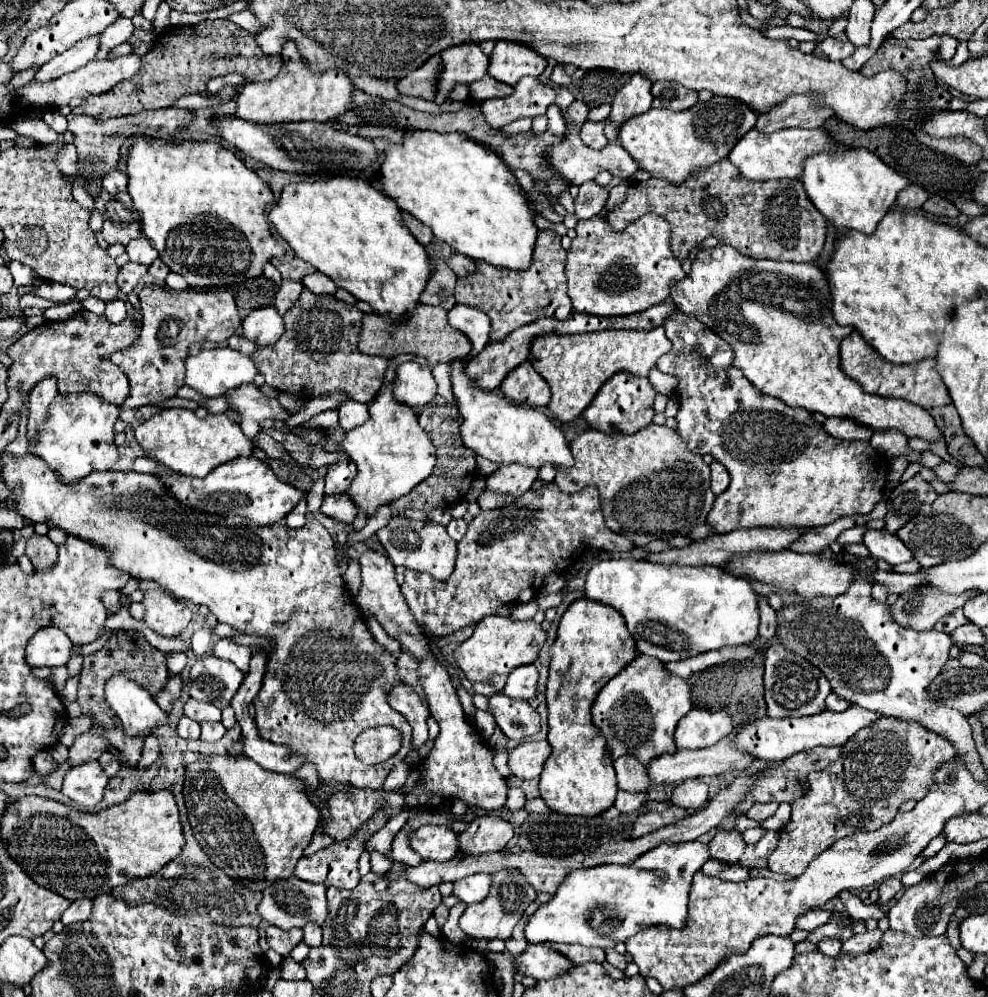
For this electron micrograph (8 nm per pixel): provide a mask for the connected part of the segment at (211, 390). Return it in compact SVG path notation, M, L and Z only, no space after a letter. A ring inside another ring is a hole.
M202 348L198 354L190 354L186 360L186 376L184 376L184 384L196 392L200 392L202 396L222 396L226 390L252 382L254 376L258 374L254 362L250 356L242 356L236 354L234 350L226 348Z

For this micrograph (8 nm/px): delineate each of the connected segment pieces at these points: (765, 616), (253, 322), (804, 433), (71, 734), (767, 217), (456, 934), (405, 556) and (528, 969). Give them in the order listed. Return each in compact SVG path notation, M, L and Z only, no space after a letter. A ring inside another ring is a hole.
M760 596L760 636L762 638L772 638L776 626L776 612L768 604L766 596Z
M264 306L252 310L244 318L242 328L244 328L242 334L246 338L258 342L260 346L268 346L274 344L284 334L284 320L274 306Z
M674 312L666 322L666 336L672 342L672 350L664 354L656 368L660 372L678 376L680 386L676 390L682 400L678 410L676 432L686 440L690 452L710 452L730 472L730 486L716 496L716 502L706 518L714 532L724 534L736 528L760 528L760 526L798 526L812 528L834 522L842 516L870 514L882 500L882 492L888 476L888 460L870 446L870 442L846 442L830 436L822 424L804 408L790 408L778 398L760 394L754 384L732 366L732 350L718 334L706 328L698 318L682 312Z
M81 715L78 718L68 719L64 726L59 741L66 747L70 748L74 743L76 736L88 732L94 725L94 720L86 715Z
M728 158L710 168L696 170L682 184L658 178L632 182L624 204L608 214L608 222L614 230L624 230L628 222L634 222L648 212L670 222L670 246L680 260L684 260L704 238L714 236L718 242L730 244L752 258L816 262L826 240L826 218L814 208L800 180L750 182L738 174Z
M458 902L456 906L450 908L450 914L448 914L448 920L446 924L442 926L442 932L446 938L450 938L450 942L458 942L458 944L464 944L468 940L468 936L462 932L462 928L458 926L458 918L462 914L462 910L466 910L466 904L464 902Z
M394 516L388 526L380 528L376 532L380 544L392 558L396 566L406 566L412 570L428 572L438 580L446 580L456 564L456 542L448 536L446 528L436 522L422 522L422 520L412 520L412 518L400 518Z
M528 944L528 948L514 956L514 968L516 972L524 976L532 976L536 980L552 978L554 974L560 974L560 970L568 970L572 964L566 962L554 948L546 944Z

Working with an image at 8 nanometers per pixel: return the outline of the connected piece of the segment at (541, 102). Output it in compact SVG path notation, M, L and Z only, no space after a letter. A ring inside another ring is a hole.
M526 76L514 86L514 92L510 96L482 100L480 108L492 128L502 128L520 118L536 118L540 114L546 114L554 98L554 88L542 84L538 78Z

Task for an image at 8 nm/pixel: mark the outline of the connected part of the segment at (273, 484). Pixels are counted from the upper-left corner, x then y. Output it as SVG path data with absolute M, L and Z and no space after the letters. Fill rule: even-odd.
M234 458L218 468L214 468L204 478L184 476L178 472L162 474L158 472L156 478L162 482L162 486L170 492L170 496L180 504L188 506L198 512L210 512L216 516L242 516L246 520L256 522L258 526L268 526L274 522L280 522L290 514L290 510L296 506L296 502L304 496L302 490L280 482L274 472L258 458Z

